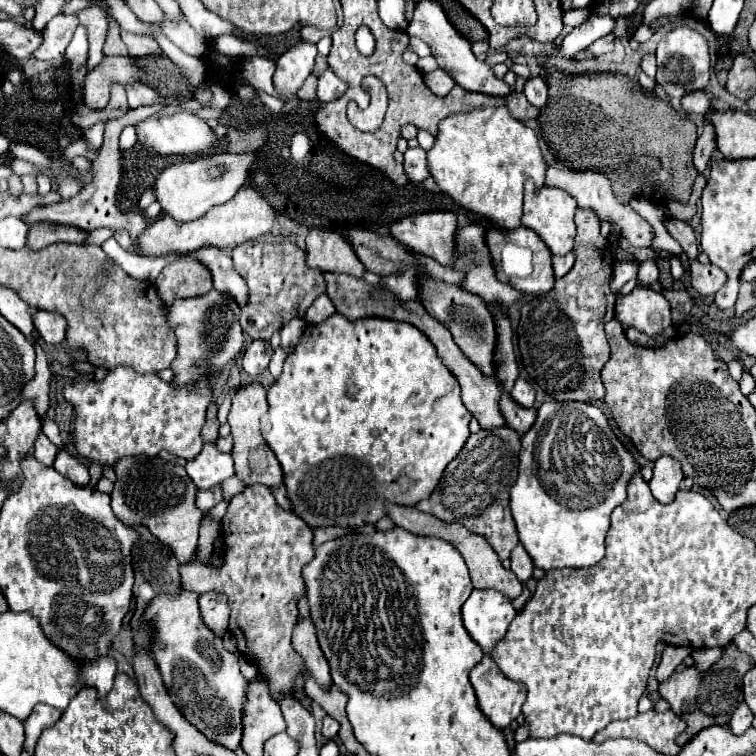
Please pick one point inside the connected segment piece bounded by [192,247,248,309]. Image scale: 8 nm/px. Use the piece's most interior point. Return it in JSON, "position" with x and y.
{"position":[226,280]}

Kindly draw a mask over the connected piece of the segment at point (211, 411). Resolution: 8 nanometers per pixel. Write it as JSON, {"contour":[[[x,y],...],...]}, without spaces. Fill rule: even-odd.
{"contour":[[[210,403],[208,405],[206,423],[202,427],[202,439],[204,439],[204,443],[216,443],[216,439],[218,439],[218,427],[220,427],[220,423],[218,423],[218,417],[216,417],[216,405]]]}

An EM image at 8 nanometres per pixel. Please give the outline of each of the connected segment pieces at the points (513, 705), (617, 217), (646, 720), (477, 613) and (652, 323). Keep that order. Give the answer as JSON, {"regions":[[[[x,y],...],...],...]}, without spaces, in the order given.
{"regions":[[[[484,657],[476,669],[470,671],[470,683],[476,691],[480,711],[492,725],[498,725],[498,729],[508,727],[520,715],[526,689],[506,679],[490,657]]],[[[560,165],[558,167],[548,167],[546,185],[564,189],[568,195],[572,195],[578,201],[580,209],[592,209],[594,215],[598,217],[598,221],[600,223],[608,221],[610,227],[614,231],[618,231],[628,241],[628,245],[632,245],[632,247],[650,247],[650,241],[652,241],[650,225],[630,205],[622,205],[616,199],[614,191],[612,191],[612,185],[610,185],[610,179],[604,173],[598,173],[598,171],[572,171],[572,169],[566,169],[566,167],[560,167]]],[[[650,709],[646,713],[638,713],[636,717],[630,717],[624,721],[612,721],[604,731],[596,733],[594,741],[602,743],[618,737],[638,739],[664,755],[674,755],[680,751],[674,739],[684,731],[684,727],[686,727],[684,721],[676,717],[672,711],[658,713]]],[[[474,589],[462,605],[464,627],[484,655],[492,655],[492,649],[500,643],[514,617],[512,603],[494,589]]],[[[642,287],[616,301],[616,319],[626,327],[640,329],[648,337],[658,337],[672,323],[666,297]]]]}

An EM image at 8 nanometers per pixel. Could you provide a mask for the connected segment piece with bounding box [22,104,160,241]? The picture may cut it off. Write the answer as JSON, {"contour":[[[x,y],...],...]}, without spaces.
{"contour":[[[159,104],[141,106],[136,108],[122,117],[122,119],[114,119],[114,121],[106,121],[104,123],[104,143],[98,151],[98,157],[92,161],[92,181],[86,183],[82,187],[82,191],[68,199],[68,201],[60,201],[56,205],[40,205],[36,209],[32,209],[32,213],[24,215],[22,221],[26,225],[34,225],[36,221],[52,221],[52,223],[62,223],[62,225],[72,225],[84,231],[94,231],[100,227],[108,227],[112,231],[120,231],[120,229],[128,229],[132,241],[136,241],[136,237],[148,227],[148,219],[144,215],[124,215],[120,213],[120,209],[116,207],[116,189],[120,183],[120,149],[118,149],[118,135],[122,131],[122,127],[127,125],[135,125],[145,118],[157,113],[160,109]]]}

